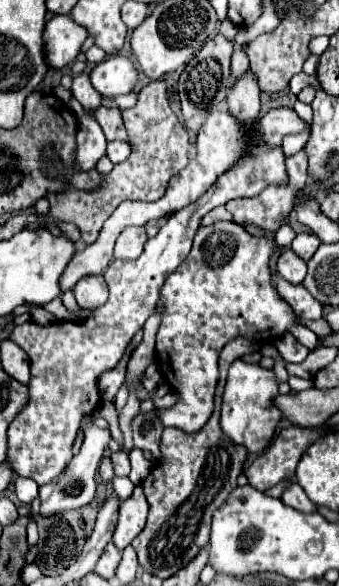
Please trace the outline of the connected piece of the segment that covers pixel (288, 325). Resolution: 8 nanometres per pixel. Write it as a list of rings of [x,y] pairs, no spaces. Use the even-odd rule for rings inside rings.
[[[218,221],[208,227],[198,227],[190,255],[172,275],[168,275],[166,283],[162,285],[160,301],[156,307],[164,309],[164,317],[156,335],[156,363],[164,379],[180,393],[180,401],[174,407],[160,409],[160,419],[164,427],[178,427],[186,433],[194,433],[208,421],[214,409],[218,355],[228,341],[244,337],[252,343],[262,345],[278,341],[278,337],[282,337],[284,333],[292,333],[308,349],[314,349],[318,345],[316,335],[312,335],[312,331],[308,331],[308,327],[300,323],[290,305],[278,295],[272,285],[270,259],[276,251],[284,251],[284,247],[280,247],[274,239],[250,235],[242,225],[234,221]]]

